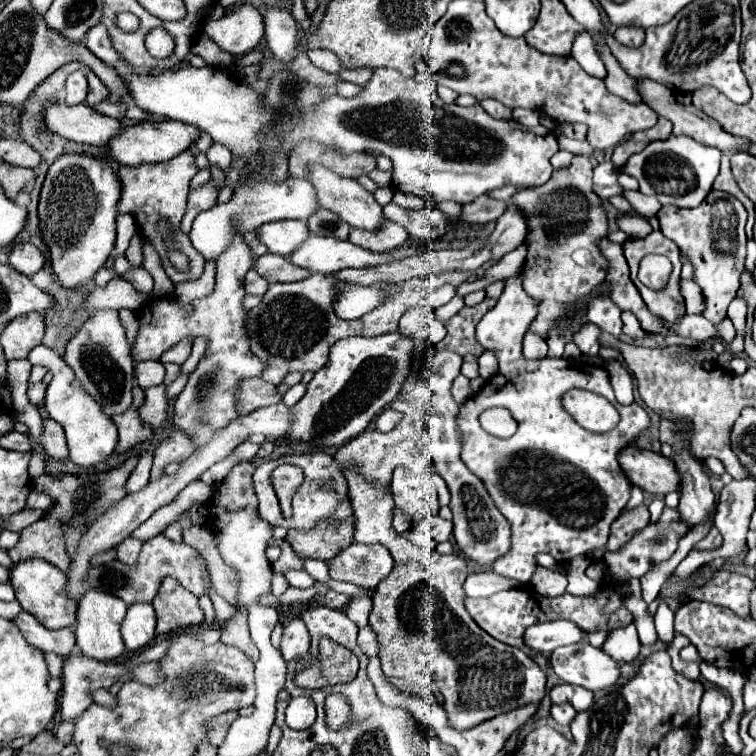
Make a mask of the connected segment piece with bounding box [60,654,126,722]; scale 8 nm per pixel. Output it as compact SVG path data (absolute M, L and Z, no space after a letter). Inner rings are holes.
M70 654L64 658L60 698L62 720L74 722L90 706L96 688L110 688L124 674L126 668L118 662L98 662L82 654Z

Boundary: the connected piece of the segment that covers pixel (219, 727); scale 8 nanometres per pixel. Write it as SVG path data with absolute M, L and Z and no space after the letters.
M226 712L226 714L220 714L216 716L212 722L210 722L210 732L208 732L208 740L212 746L220 746L224 742L224 736L228 734L228 728L232 726L232 722L238 718L238 712Z

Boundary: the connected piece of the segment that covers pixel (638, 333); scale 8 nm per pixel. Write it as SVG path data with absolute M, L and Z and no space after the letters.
M622 312L622 322L624 322L622 332L624 332L628 338L632 338L632 340L644 340L644 338L646 338L644 330L640 328L640 322L636 320L636 316L634 316L632 312Z

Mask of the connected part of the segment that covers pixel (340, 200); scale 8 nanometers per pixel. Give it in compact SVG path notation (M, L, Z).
M310 164L308 166L308 180L314 184L316 188L316 196L318 196L318 204L326 210L336 212L344 222L348 222L354 228L362 228L362 230L376 230L382 224L382 206L374 200L374 196L360 186L354 178L342 178L336 176L334 172L330 172L328 168L320 166L320 164Z

